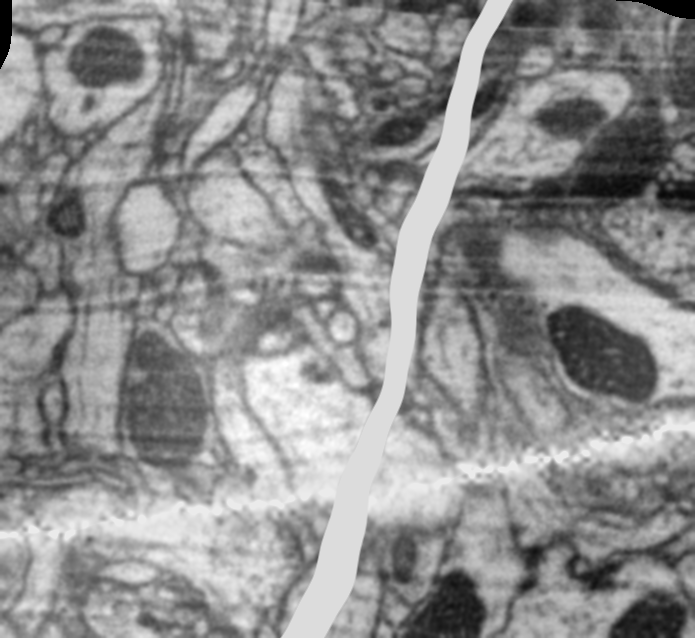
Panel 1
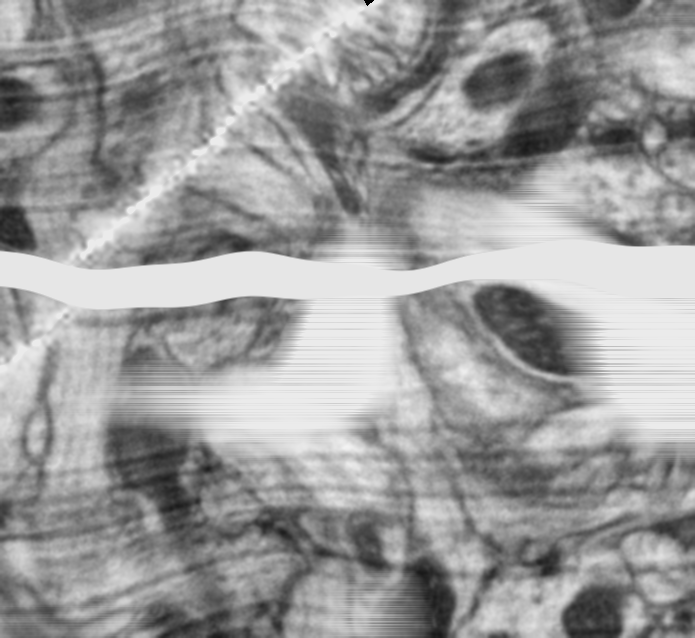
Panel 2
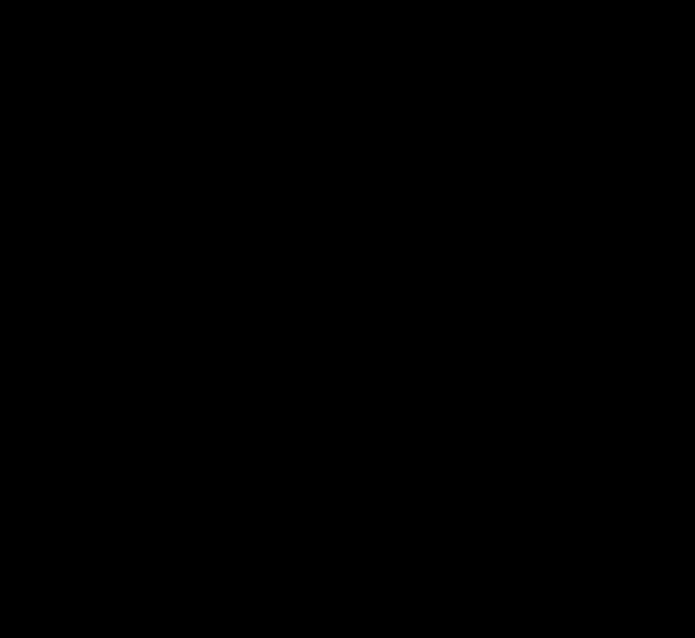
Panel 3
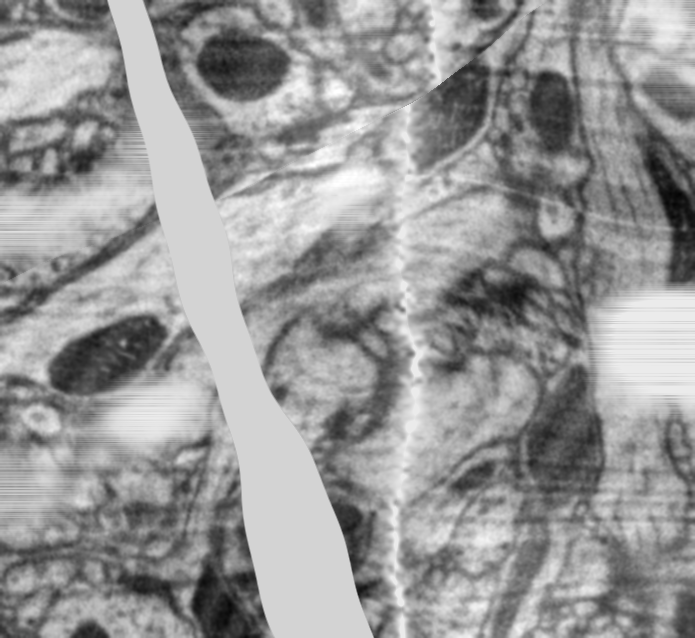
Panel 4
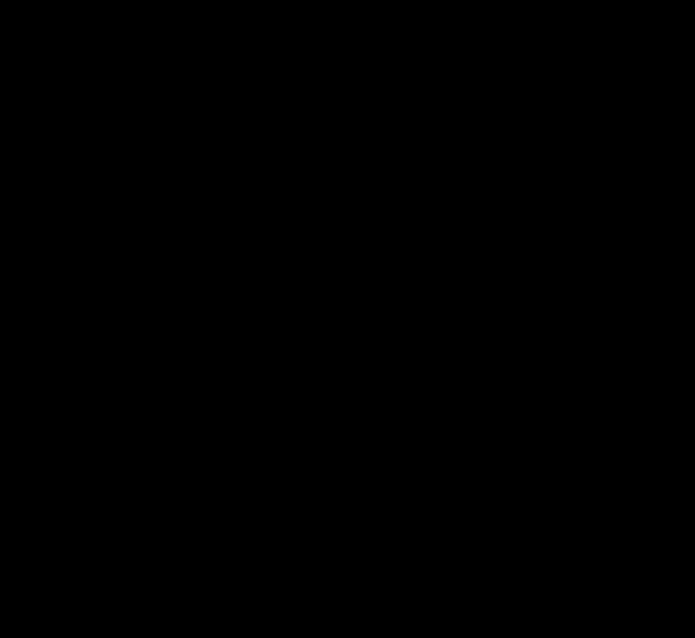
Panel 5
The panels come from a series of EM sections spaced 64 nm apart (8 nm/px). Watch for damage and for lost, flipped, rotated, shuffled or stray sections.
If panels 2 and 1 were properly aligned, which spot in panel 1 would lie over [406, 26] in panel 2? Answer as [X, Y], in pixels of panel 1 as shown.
[441, 51]

